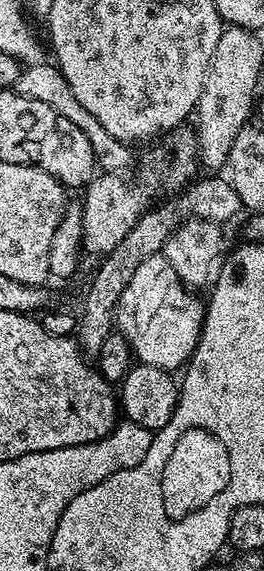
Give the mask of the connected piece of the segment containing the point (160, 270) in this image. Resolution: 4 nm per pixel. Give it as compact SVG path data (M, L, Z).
M162 253L146 257L118 298L115 330L126 337L140 363L169 373L179 372L191 359L204 327L206 303L196 295L185 287Z

